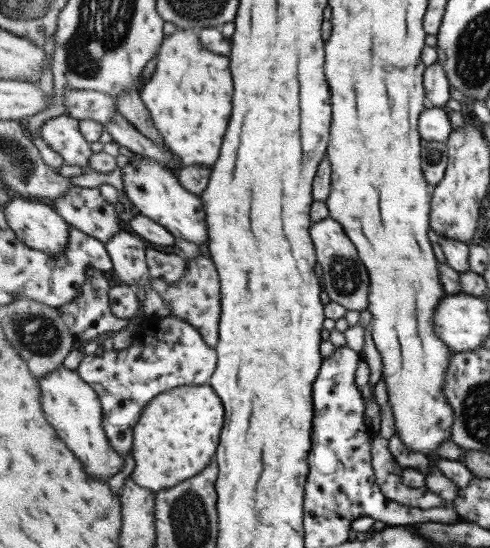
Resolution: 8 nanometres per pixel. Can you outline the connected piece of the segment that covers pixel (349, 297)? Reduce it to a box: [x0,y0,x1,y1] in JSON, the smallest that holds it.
[311,217,371,310]

